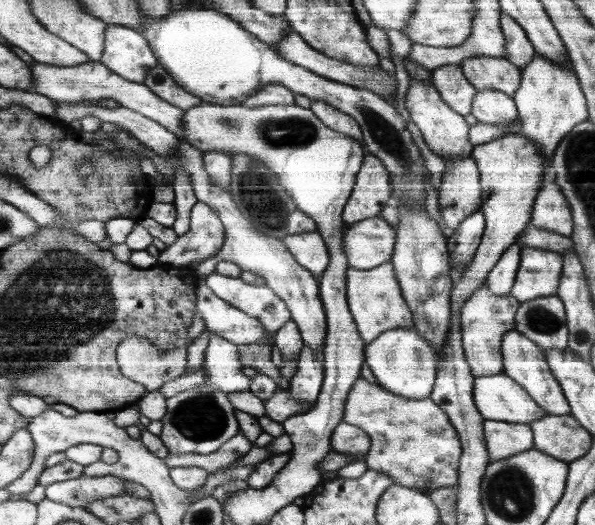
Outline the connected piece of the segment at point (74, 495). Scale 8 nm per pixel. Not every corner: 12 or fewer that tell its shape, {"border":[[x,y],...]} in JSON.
{"border":[[111,474],[49,484],[45,498],[73,507],[122,495]]}

